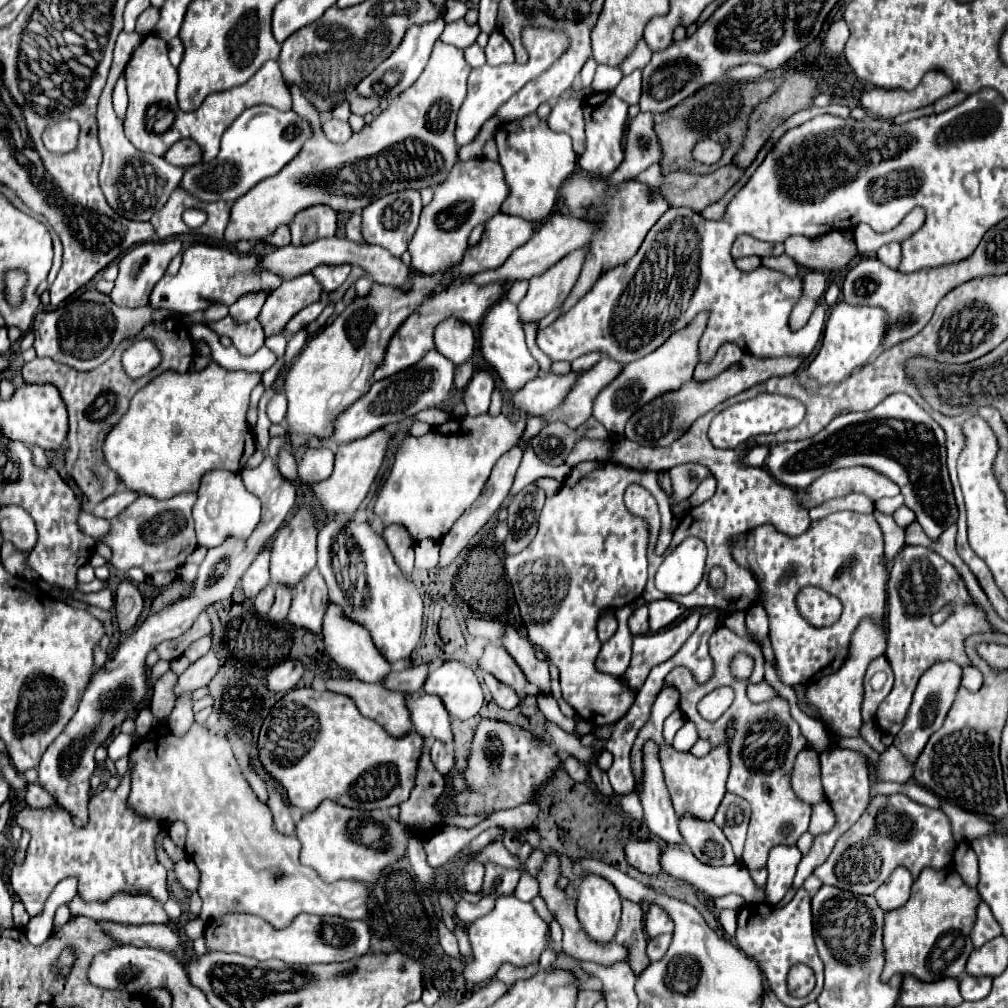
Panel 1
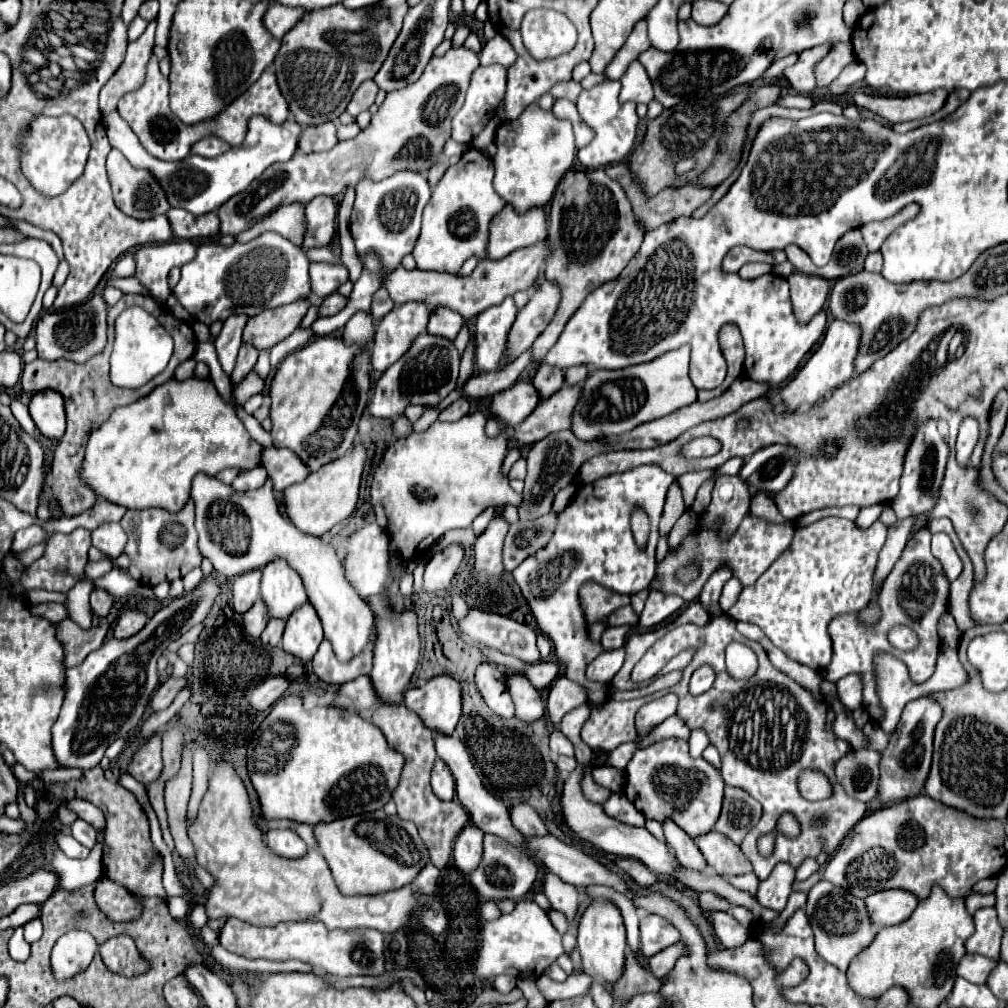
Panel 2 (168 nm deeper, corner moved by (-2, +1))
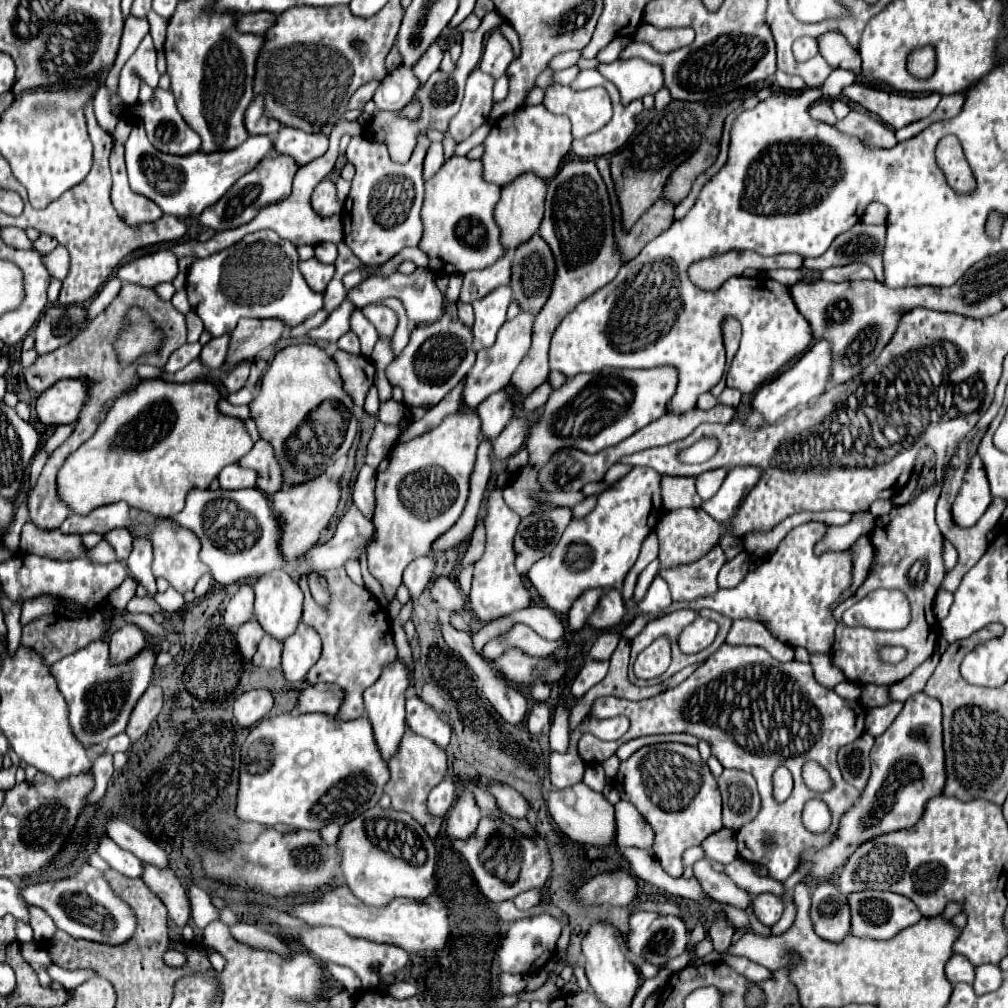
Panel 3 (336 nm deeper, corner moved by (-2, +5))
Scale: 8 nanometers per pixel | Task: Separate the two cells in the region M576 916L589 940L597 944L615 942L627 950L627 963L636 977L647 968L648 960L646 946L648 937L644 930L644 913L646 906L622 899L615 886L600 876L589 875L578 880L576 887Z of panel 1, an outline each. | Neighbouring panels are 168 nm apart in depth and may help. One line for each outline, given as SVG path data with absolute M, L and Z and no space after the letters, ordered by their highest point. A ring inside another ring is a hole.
M589 875L578 880L576 916L589 940L597 944L614 941L622 915L622 898L611 882Z
M622 899L622 915L614 942L623 945L627 950L627 963L636 977L647 968L648 960L646 946L648 937L644 930L644 913L646 906Z

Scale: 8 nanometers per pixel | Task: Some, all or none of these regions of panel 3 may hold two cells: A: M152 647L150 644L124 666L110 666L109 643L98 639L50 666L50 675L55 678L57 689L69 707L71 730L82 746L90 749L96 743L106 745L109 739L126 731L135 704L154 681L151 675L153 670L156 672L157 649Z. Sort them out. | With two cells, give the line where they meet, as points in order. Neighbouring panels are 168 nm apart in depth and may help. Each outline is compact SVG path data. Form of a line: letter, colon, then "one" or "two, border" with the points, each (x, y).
A: one

